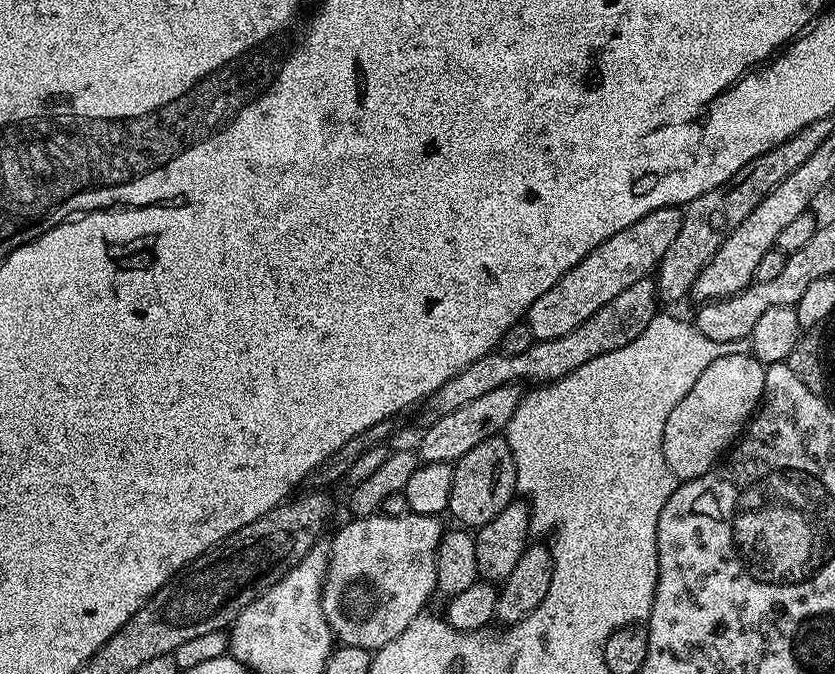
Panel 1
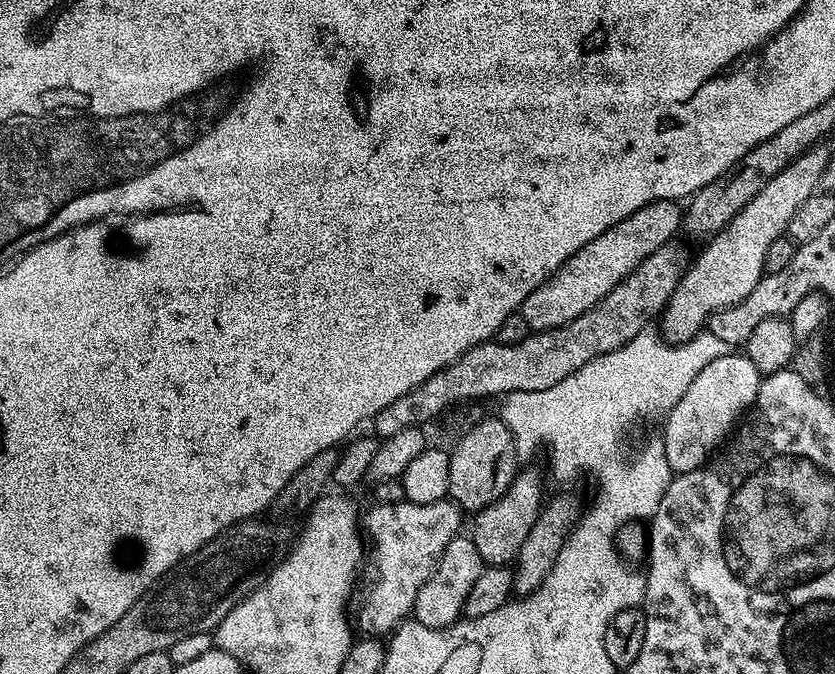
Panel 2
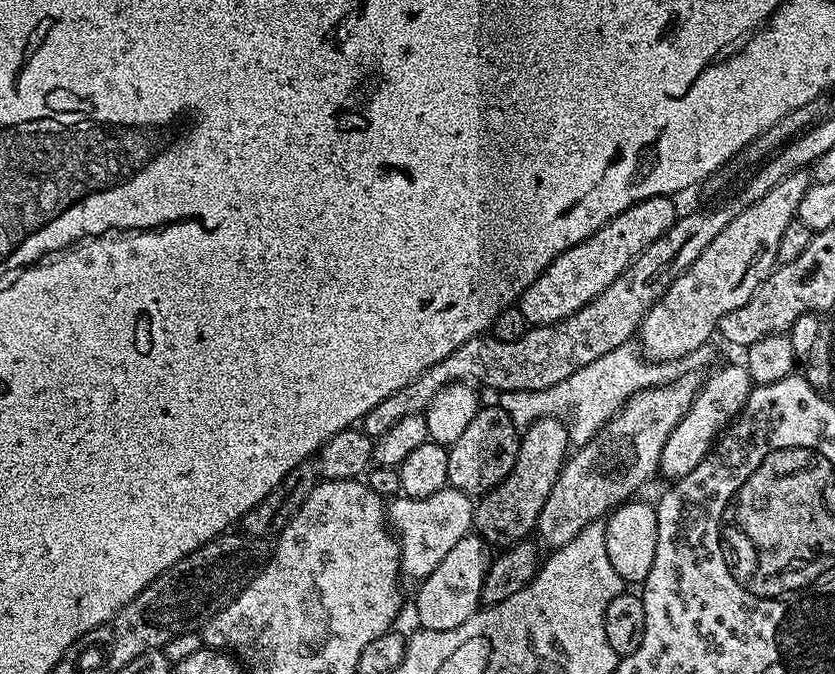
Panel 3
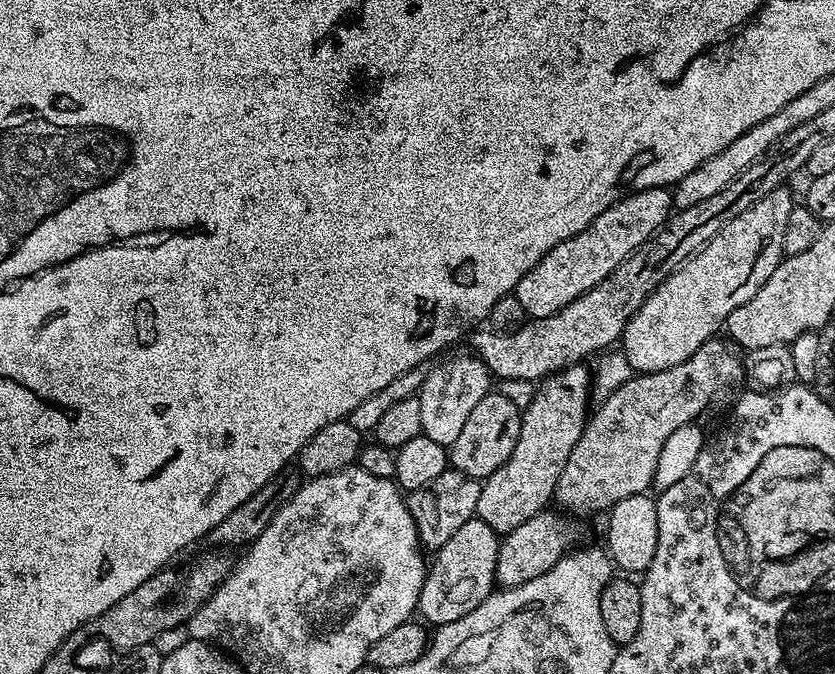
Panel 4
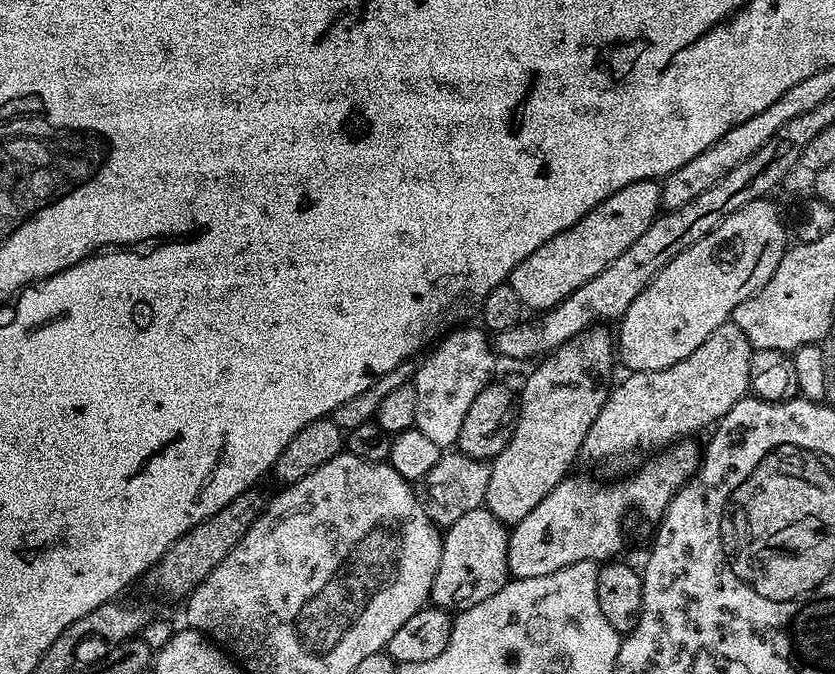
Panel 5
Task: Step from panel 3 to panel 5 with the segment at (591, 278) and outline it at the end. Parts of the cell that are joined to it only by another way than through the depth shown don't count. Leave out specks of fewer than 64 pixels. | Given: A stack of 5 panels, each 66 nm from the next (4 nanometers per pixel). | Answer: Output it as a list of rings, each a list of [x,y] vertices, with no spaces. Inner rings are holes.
[[[643,180],[622,186],[622,190],[610,194],[606,202],[594,206],[590,214],[570,226],[570,230],[562,230],[562,234],[550,238],[550,242],[542,242],[530,258],[523,260],[509,274],[506,283],[518,293],[518,298],[522,298],[525,309],[532,311],[533,308],[533,313],[543,314],[574,294],[574,290],[586,286],[590,278],[602,274],[622,250],[630,250],[661,212],[660,184],[657,181]]]

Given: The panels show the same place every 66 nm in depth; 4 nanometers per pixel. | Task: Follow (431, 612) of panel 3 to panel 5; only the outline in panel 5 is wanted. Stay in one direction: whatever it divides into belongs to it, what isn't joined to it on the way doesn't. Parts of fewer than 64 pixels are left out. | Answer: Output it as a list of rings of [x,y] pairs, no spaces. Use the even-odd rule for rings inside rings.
[[[478,507],[462,514],[458,522],[454,522],[443,533],[442,558],[438,562],[438,574],[434,574],[431,603],[438,608],[463,610],[490,598],[490,594],[498,594],[502,586],[508,583],[508,534],[509,529],[486,507]]]

